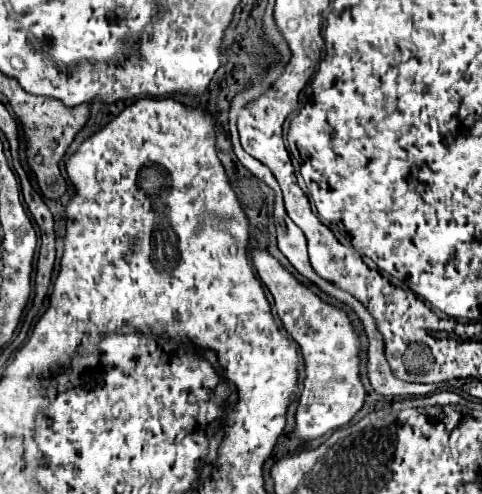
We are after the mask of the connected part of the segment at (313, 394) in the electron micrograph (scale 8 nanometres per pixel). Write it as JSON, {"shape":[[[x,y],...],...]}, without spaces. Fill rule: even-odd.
{"shape":[[[252,250],[252,258],[260,280],[274,296],[274,306],[286,332],[302,346],[306,378],[296,410],[296,436],[300,440],[314,440],[330,430],[346,426],[362,408],[366,396],[360,382],[360,340],[352,322],[342,310],[328,306],[300,284],[276,258],[268,254],[268,250]]]}

